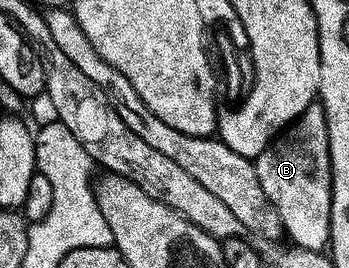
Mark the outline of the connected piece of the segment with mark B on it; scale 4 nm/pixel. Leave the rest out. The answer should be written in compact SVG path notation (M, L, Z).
M323 103L308 107L254 163L258 182L280 215L291 243L311 252L324 252L332 238L332 152Z

